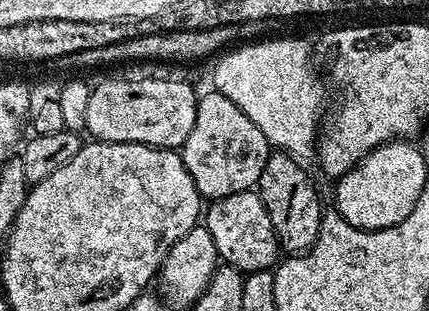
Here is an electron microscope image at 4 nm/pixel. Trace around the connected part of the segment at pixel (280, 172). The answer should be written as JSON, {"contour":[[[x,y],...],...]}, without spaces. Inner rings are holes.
{"contour":[[[283,153],[269,154],[266,165],[262,169],[262,177],[258,184],[258,192],[262,204],[270,215],[271,224],[279,243],[279,250],[289,256],[306,253],[314,245],[320,228],[320,195],[308,176],[303,162]]]}

